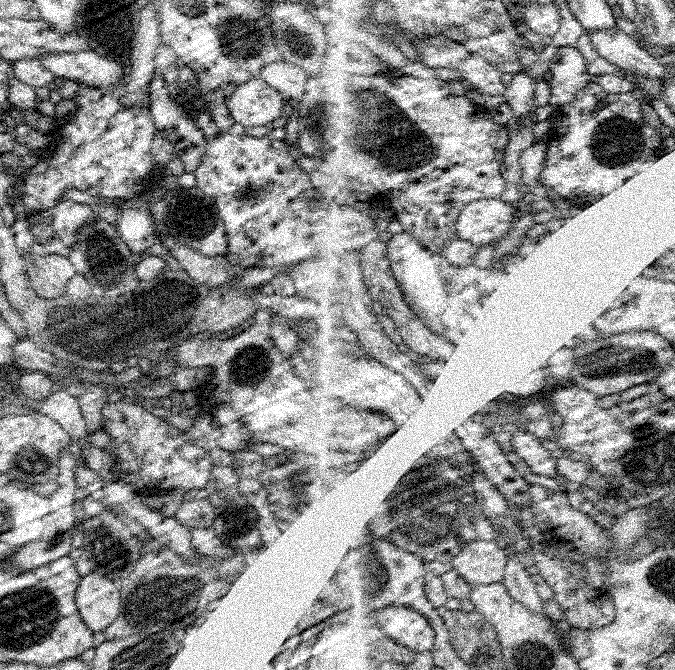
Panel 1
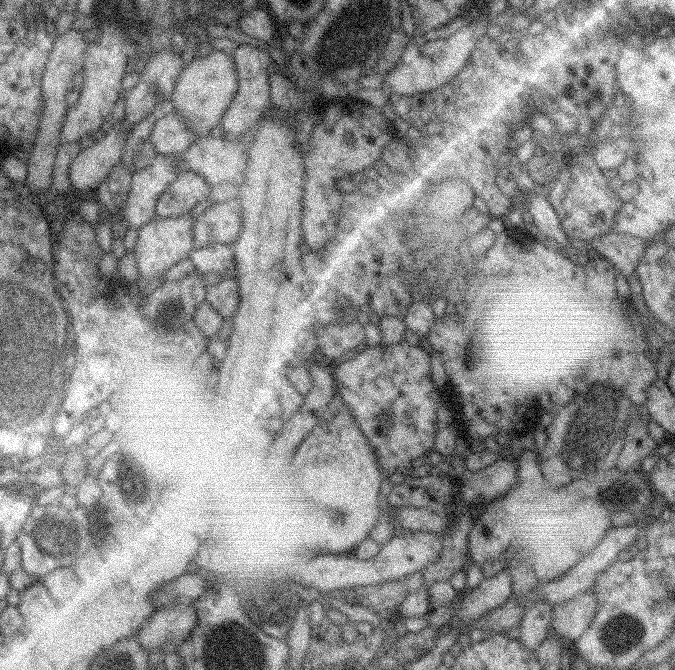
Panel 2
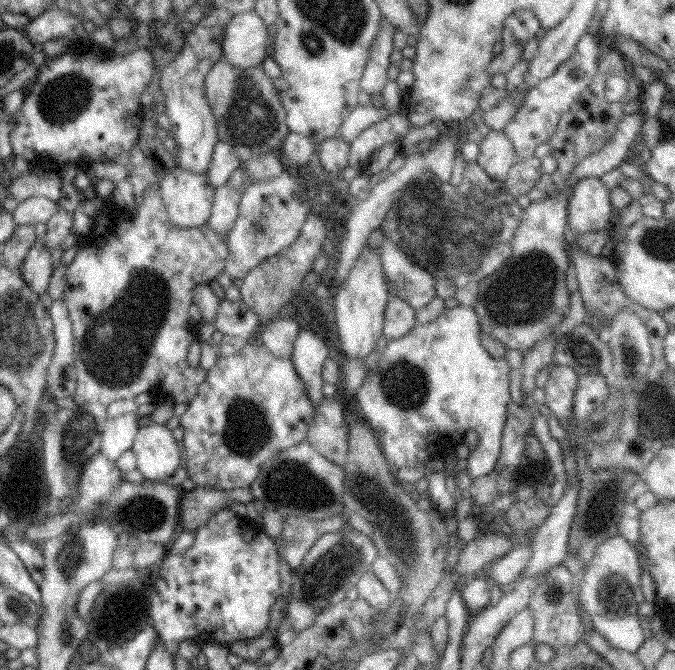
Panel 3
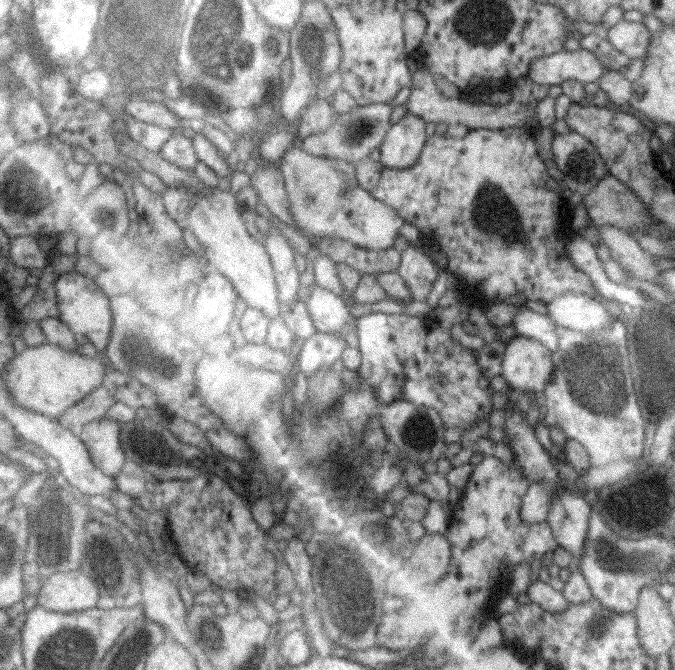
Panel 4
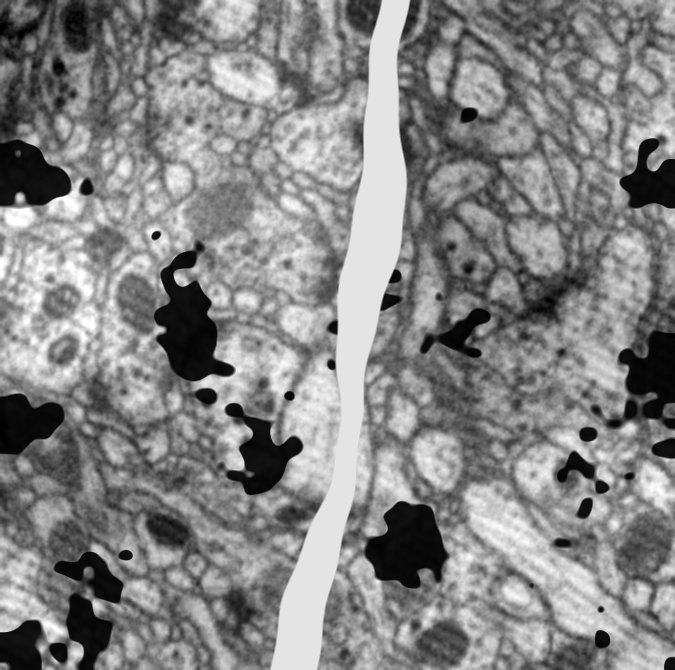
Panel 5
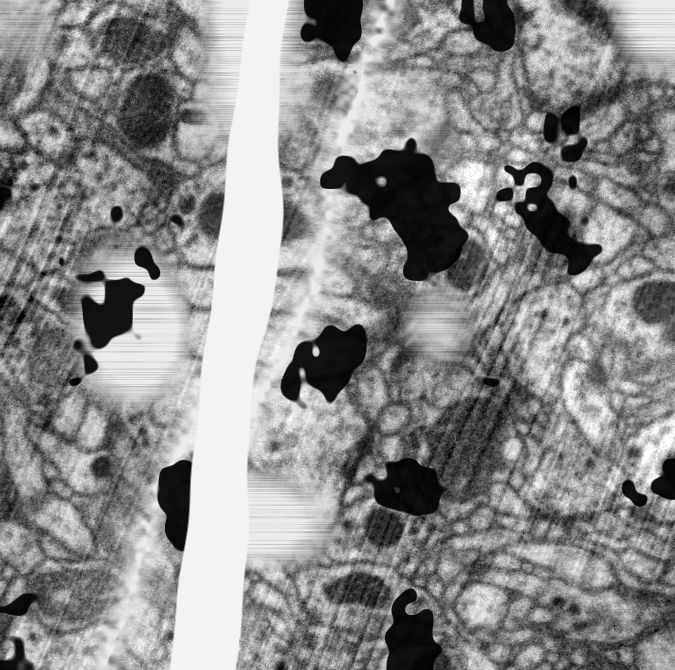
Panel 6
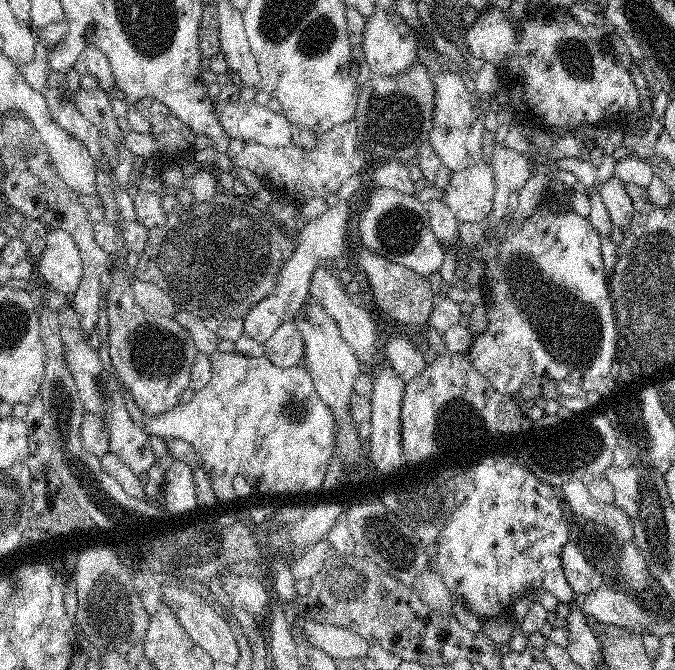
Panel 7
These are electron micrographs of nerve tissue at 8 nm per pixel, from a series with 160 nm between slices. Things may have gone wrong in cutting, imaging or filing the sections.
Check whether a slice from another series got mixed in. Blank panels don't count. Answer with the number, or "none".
none

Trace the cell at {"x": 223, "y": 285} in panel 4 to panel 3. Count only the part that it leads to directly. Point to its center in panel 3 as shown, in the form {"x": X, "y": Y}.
{"x": 407, "y": 282}

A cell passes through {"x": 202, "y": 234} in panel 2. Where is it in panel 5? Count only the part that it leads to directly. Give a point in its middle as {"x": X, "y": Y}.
{"x": 487, "y": 224}

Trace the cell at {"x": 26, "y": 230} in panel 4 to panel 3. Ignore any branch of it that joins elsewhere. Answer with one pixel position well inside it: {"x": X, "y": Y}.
{"x": 544, "y": 104}

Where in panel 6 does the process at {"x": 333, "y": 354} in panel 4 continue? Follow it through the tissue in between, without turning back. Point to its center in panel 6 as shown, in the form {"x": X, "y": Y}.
{"x": 308, "y": 434}

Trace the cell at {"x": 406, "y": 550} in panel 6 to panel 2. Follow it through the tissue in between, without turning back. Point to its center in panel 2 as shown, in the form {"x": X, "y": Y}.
{"x": 490, "y": 395}

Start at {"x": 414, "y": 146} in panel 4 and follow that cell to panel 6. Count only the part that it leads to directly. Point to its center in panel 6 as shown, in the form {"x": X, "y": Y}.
{"x": 470, "y": 182}

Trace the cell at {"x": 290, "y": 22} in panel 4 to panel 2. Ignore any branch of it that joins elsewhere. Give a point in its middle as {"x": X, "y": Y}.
{"x": 202, "y": 91}

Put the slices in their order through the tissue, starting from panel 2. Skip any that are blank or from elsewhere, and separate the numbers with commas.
2, 5, 6, 7, 3, 1, 4

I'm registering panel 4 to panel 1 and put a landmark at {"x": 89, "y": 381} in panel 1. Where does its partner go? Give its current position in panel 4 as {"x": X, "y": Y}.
{"x": 299, "y": 586}

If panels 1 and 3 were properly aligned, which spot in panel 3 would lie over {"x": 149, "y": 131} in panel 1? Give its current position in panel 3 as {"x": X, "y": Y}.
{"x": 211, "y": 544}

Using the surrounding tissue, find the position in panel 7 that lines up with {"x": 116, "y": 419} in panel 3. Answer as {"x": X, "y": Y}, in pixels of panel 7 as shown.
{"x": 577, "y": 396}

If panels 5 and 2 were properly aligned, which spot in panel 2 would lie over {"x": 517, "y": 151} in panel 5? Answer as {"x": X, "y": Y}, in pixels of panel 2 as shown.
{"x": 183, "y": 138}

